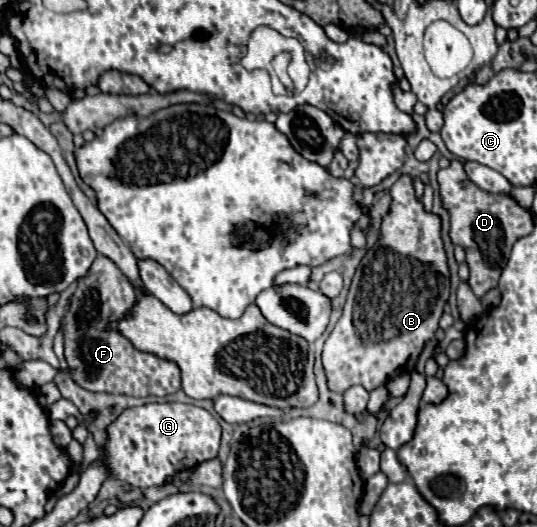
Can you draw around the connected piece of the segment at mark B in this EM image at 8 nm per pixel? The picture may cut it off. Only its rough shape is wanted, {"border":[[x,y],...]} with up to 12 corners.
{"border":[[392,185],[322,363],[336,393],[416,367],[448,303],[440,217]]}

